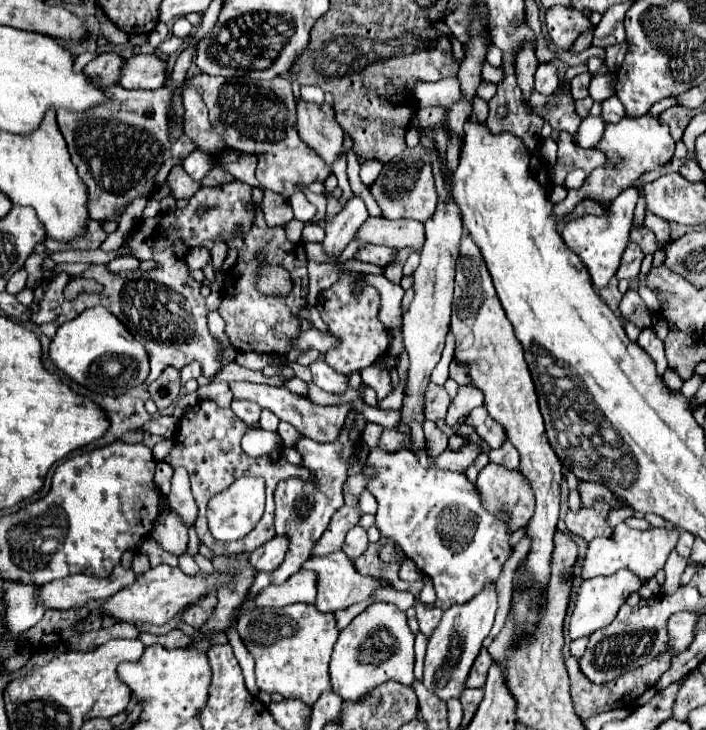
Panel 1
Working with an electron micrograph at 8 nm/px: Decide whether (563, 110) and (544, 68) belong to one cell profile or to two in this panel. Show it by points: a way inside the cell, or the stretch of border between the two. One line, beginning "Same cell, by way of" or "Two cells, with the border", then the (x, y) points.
Two cells, with the border (534, 88), (543, 95), (552, 95), (559, 88), (561, 82)

